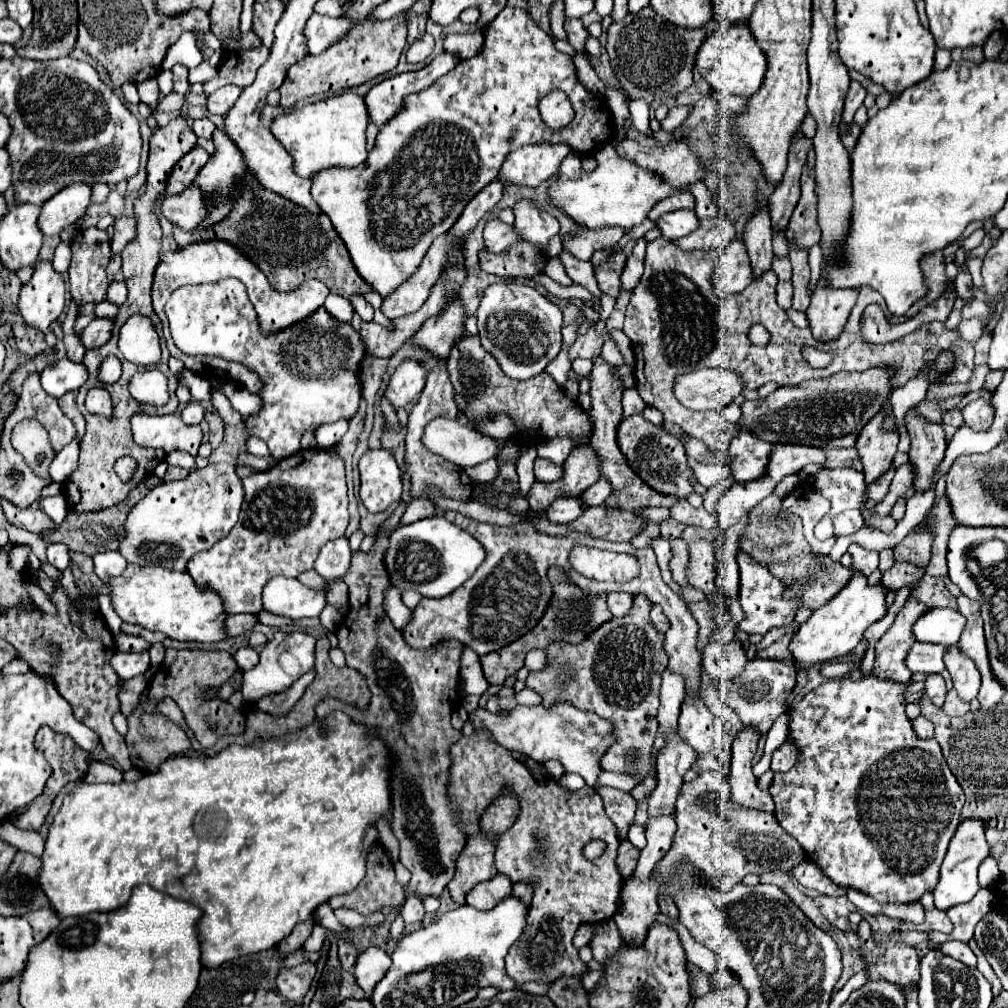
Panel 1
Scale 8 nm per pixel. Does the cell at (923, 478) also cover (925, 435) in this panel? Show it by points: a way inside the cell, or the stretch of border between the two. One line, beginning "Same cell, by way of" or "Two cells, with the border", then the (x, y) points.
Same cell, by way of (921, 457)

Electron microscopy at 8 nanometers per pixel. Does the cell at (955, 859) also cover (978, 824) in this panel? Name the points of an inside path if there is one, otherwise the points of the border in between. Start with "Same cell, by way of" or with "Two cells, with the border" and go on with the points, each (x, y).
Same cell, by way of (977, 843)

